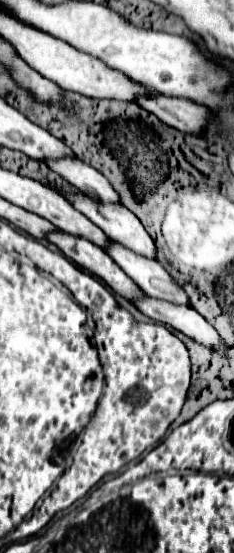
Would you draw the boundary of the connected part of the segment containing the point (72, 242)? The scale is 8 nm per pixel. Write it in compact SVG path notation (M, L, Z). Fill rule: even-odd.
M50 231L46 233L46 239L50 243L54 243L68 259L72 259L76 265L80 265L82 269L90 271L92 275L100 277L106 281L106 285L112 287L112 291L116 291L118 295L126 297L128 301L132 301L132 293L136 293L136 285L134 281L104 253L104 249L100 249L98 245L90 243L84 237L76 237L70 235L66 231Z

